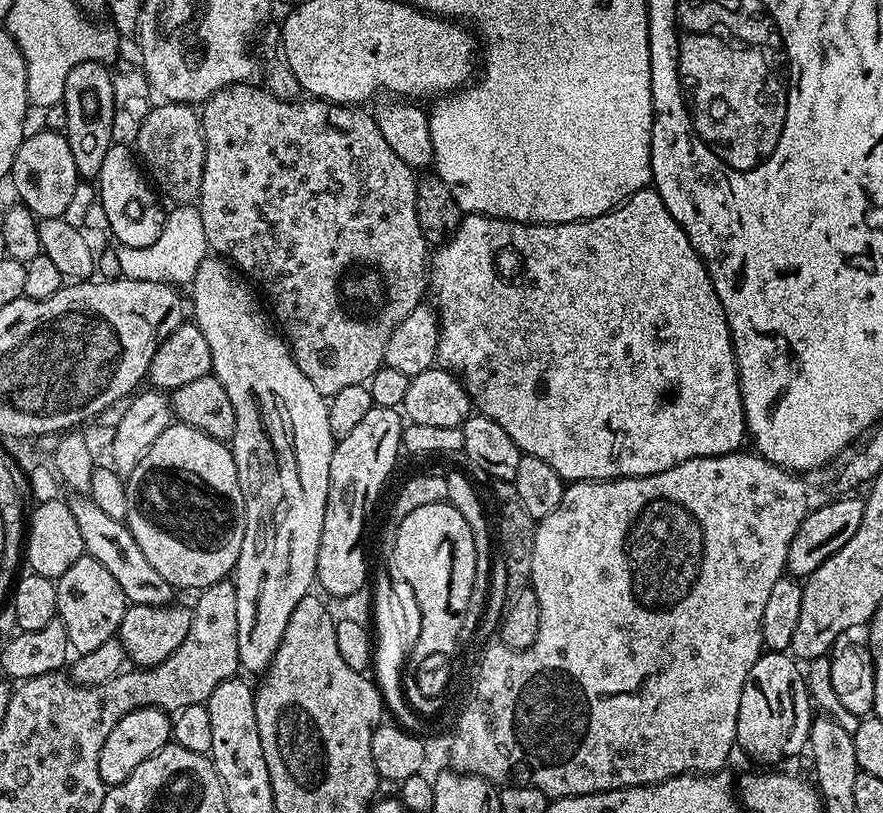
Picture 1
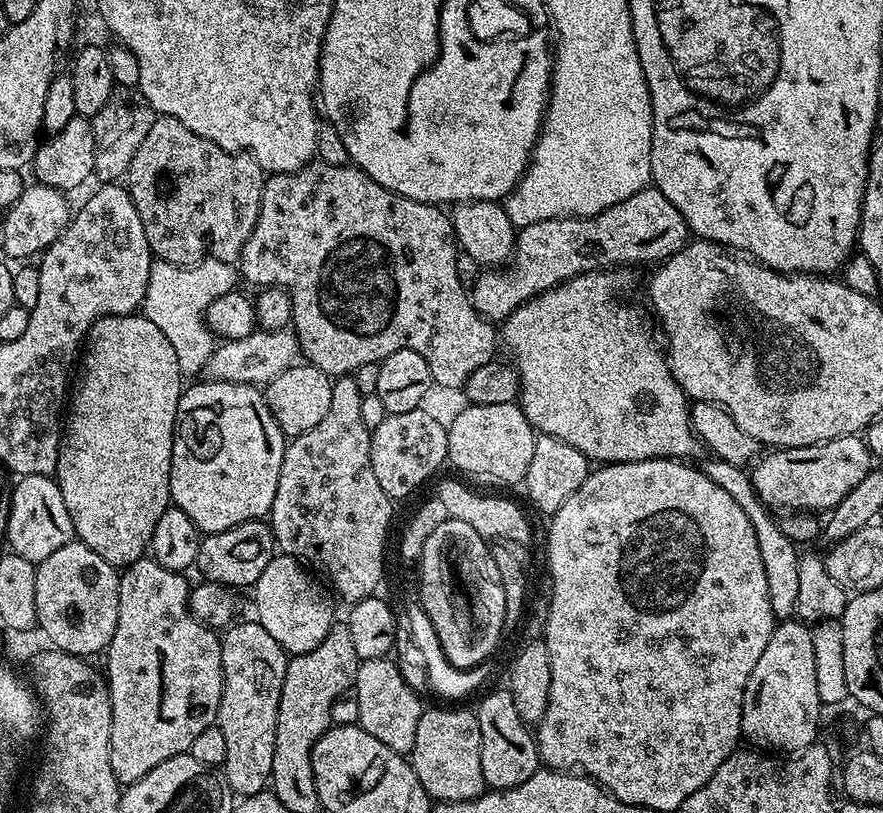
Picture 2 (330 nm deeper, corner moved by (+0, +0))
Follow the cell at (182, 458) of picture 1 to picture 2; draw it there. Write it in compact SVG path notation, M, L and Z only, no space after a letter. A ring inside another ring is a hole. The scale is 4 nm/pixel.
M204 378L201 384L192 384L189 388L187 385L180 394L174 426L171 503L190 517L190 522L194 522L201 534L230 530L242 522L267 517L274 506L274 494L278 494L278 474L282 474L285 447L284 431L272 416L263 391L257 385L211 378Z

